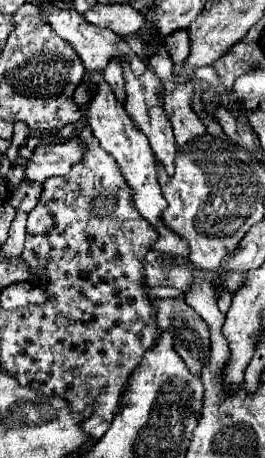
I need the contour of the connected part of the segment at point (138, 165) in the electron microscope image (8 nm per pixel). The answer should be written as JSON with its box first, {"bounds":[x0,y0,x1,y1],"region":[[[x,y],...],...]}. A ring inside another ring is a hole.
{"bounds":[86,70,188,260],"region":[[[94,70],[94,72],[86,72],[88,80],[96,82],[96,90],[86,106],[86,122],[92,128],[92,134],[98,138],[100,146],[114,156],[114,160],[118,162],[118,166],[122,168],[122,174],[126,176],[128,186],[132,188],[132,196],[134,196],[134,204],[138,208],[138,212],[158,230],[160,240],[156,242],[156,252],[166,254],[166,260],[172,260],[174,256],[188,256],[188,248],[186,242],[182,238],[178,238],[174,232],[170,232],[162,222],[162,210],[166,208],[166,200],[160,192],[158,180],[156,180],[156,168],[154,168],[154,154],[152,148],[146,140],[146,136],[142,134],[142,130],[134,124],[134,120],[130,120],[130,114],[126,112],[124,104],[116,100],[112,88],[106,84],[102,70]]]}

